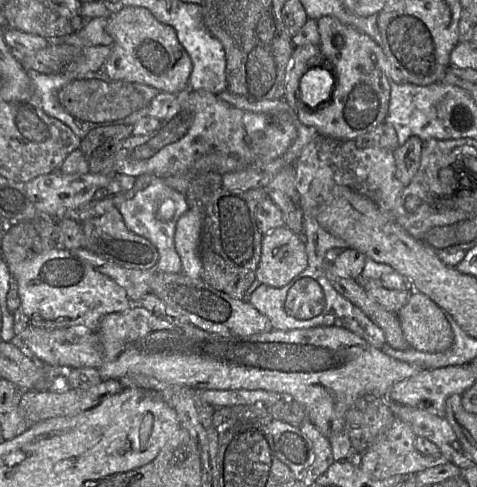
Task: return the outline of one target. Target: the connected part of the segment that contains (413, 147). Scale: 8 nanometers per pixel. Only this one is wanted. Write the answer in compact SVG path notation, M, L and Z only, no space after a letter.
M412 136L393 151L396 165L395 176L404 187L411 183L411 179L419 168L422 142L420 138Z

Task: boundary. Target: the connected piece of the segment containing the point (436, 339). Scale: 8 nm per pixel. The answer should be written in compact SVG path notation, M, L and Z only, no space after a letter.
M412 291L407 303L396 313L410 348L421 352L438 353L451 348L454 335L445 312L426 295Z

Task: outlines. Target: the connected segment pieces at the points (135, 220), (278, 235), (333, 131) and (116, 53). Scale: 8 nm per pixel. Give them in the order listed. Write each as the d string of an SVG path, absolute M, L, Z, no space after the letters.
M189 170L165 179L154 177L147 188L138 191L134 197L123 201L117 207L127 228L148 239L157 248L159 260L156 264L156 270L158 271L167 273L181 273L182 271L181 259L175 248L174 237L178 219L189 209L186 195L180 192L187 193L190 183L191 171Z
M284 225L263 236L256 279L271 287L281 288L303 272L307 265L303 238Z
M323 16L316 23L320 34L318 47L334 74L335 85L327 103L312 110L299 99L296 113L302 124L316 128L318 134L354 140L384 123L390 94L386 57L382 48L367 34L333 16Z
M129 6L110 15L107 18L107 32L113 39L113 47L103 69L110 79L140 83L166 93L188 89L188 80L192 72L191 58L178 41L174 28L159 22L148 9Z

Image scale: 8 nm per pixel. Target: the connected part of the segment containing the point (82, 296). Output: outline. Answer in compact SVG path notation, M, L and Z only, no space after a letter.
M62 246L10 265L9 271L18 285L20 307L36 327L86 327L97 331L105 315L133 306L124 288Z

